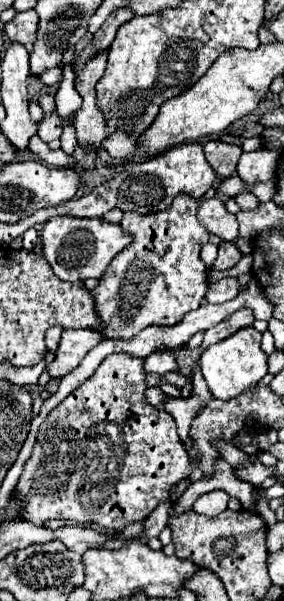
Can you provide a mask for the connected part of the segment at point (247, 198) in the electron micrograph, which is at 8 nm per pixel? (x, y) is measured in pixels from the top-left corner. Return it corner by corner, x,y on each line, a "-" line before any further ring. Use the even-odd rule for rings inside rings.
243,191
243,193
235,195
235,201
237,201
237,205
239,205
241,209
247,209
247,211
253,211
253,209
259,207
257,197
255,197
253,193
249,193
249,191

